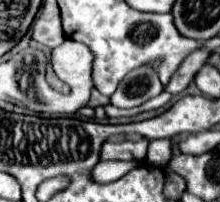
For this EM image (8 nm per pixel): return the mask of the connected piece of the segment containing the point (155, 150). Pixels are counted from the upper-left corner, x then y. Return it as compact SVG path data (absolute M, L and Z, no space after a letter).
M156 139L148 147L146 163L156 165L156 167L164 167L170 157L172 157L172 139Z

